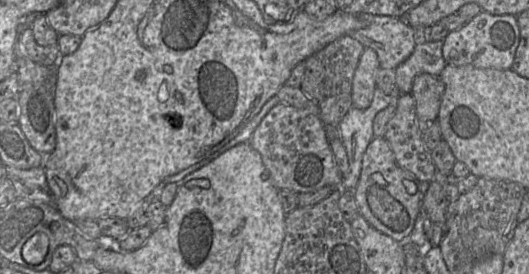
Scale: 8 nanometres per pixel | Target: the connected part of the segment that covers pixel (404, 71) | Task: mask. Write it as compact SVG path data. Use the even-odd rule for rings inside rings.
M419 34L418 42L413 53L395 69L396 84L401 94L409 94L411 92L413 80L419 74L428 73L432 76L440 75L447 65L443 58L442 47L443 40L428 41L425 38L421 38Z

